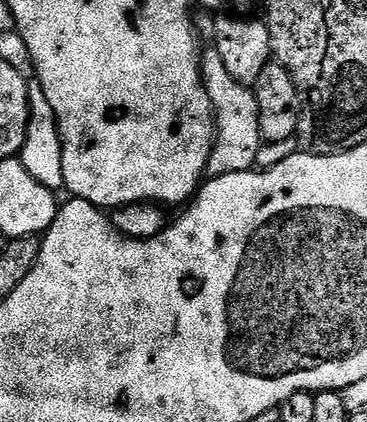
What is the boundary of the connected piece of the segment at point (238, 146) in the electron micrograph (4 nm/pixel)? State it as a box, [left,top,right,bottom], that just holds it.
[202,48,262,177]

